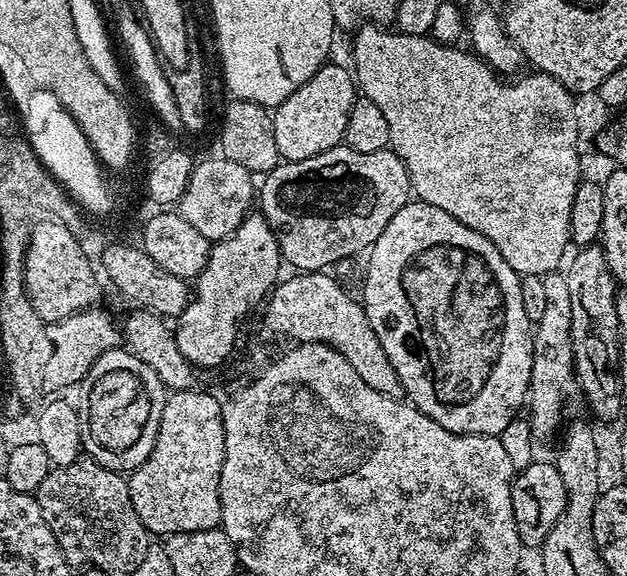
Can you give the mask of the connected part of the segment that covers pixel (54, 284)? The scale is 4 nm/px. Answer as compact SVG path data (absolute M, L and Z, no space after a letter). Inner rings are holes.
M51 220L37 224L24 260L27 300L44 322L61 322L79 310L95 307L99 303L96 301L100 298L100 282L88 263L89 255L80 250L78 240L62 223Z

